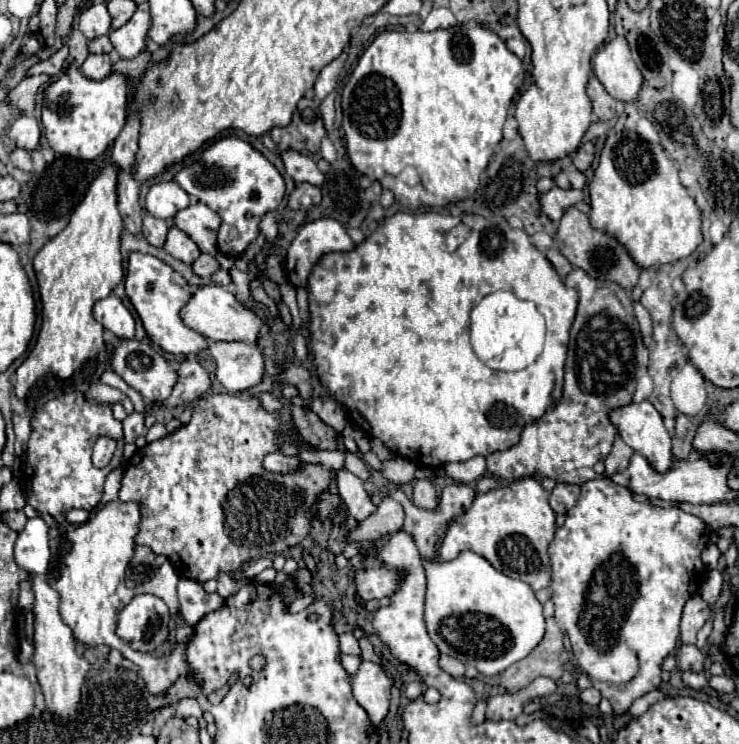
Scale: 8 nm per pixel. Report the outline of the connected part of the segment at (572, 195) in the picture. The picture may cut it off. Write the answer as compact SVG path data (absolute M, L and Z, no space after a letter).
M554 187L546 195L540 195L542 211L552 221L560 221L562 215L570 207L574 207L576 203L580 203L580 201L584 201L584 193L580 189L560 189L560 187Z

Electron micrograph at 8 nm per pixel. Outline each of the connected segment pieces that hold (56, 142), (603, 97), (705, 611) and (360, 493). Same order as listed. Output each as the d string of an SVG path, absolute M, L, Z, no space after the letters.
M70 67L66 75L48 85L44 97L42 129L48 145L58 155L92 161L114 143L126 121L126 77L120 73L110 73L102 81L90 81L76 67Z
M592 75L590 81L588 81L588 97L590 97L590 101L592 101L594 115L596 115L598 121L610 121L610 119L616 115L616 111L614 111L616 101L604 91L602 83L600 83L594 75Z
M692 595L682 611L682 623L680 623L682 643L694 645L698 631L704 627L710 615L712 615L712 609L708 607L708 603L700 595Z
M346 469L338 471L338 491L354 519L364 521L376 510L376 505L372 505L372 501L370 501L370 495L364 491L362 481Z

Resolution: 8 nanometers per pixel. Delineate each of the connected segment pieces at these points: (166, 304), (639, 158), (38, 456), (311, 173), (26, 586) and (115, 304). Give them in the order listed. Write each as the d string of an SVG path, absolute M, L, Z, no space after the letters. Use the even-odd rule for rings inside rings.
M130 253L128 273L126 273L126 295L134 305L136 313L140 315L150 341L172 355L196 357L208 351L208 339L202 333L190 329L180 317L192 293L194 291L188 285L188 281L158 257L146 253Z
M634 131L608 135L604 149L600 153L598 169L588 185L588 191L590 191L590 207L592 207L590 209L592 227L614 237L626 249L628 257L634 261L634 265L640 271L658 265L676 263L678 259L686 259L702 243L700 209L696 207L694 199L680 183L674 161L666 155L660 143L650 143Z
M70 391L34 409L26 451L26 493L30 495L30 505L40 513L52 515L58 523L62 523L64 515L74 507L92 511L102 499L106 475L122 461L122 449L122 423L114 419L110 403L92 403L84 393ZM100 435L118 441L118 451L104 469L96 469L90 459L92 447Z
M286 151L282 153L282 161L286 167L286 173L294 179L294 183L310 183L320 187L324 183L324 173L316 167L316 161L308 155Z
M26 579L20 583L20 607L24 611L30 611L34 605L34 593L32 593L32 579Z
M110 295L98 301L94 305L94 317L100 325L104 325L116 337L134 339L134 317L116 295Z

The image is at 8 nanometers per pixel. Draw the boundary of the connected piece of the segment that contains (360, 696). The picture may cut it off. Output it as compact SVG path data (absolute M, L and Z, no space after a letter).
M372 661L360 663L360 669L352 679L352 693L358 705L368 713L374 727L378 727L388 713L390 687L392 683L380 665Z

